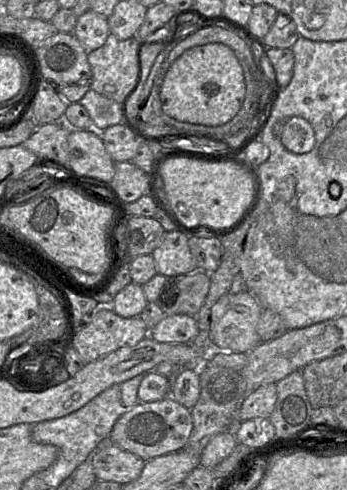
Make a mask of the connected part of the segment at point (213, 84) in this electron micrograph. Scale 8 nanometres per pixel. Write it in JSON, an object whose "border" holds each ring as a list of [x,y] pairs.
{"border":[[[222,43],[195,46],[185,51],[165,74],[160,100],[163,111],[180,122],[221,126],[232,120],[245,98],[244,73],[234,51]]]}

